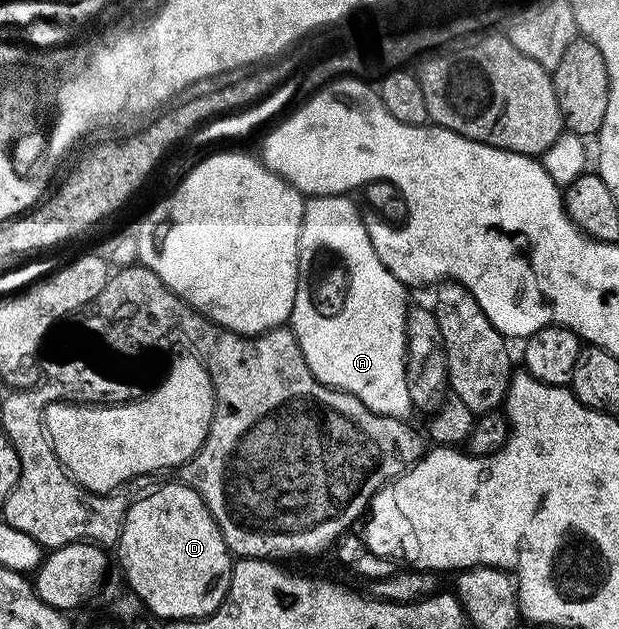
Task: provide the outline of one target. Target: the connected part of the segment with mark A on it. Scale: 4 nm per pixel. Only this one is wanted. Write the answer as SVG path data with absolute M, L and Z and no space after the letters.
M347 194L342 195L313 195L305 202L302 229L299 233L299 287L296 290L294 309L291 311L289 326L295 333L299 348L306 358L307 367L314 373L316 379L322 381L328 387L338 388L352 396L357 396L360 401L375 415L389 415L395 419L404 419L414 411L410 399L410 391L407 389L407 321L410 312L408 305L409 288L386 269L382 261L378 261L378 253L374 253L374 247L370 244L368 225L365 216L360 216L356 203Z

